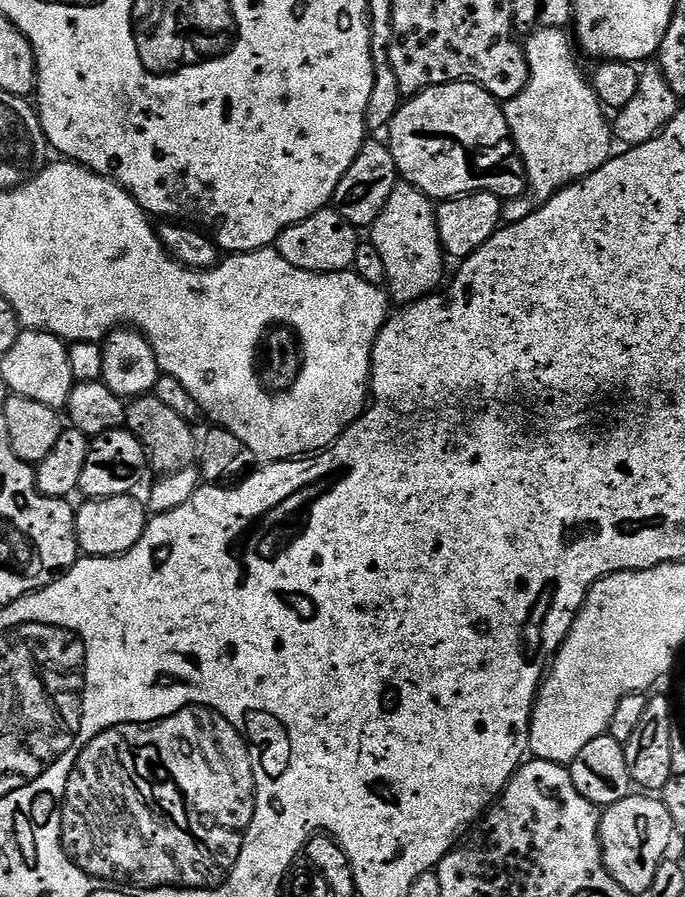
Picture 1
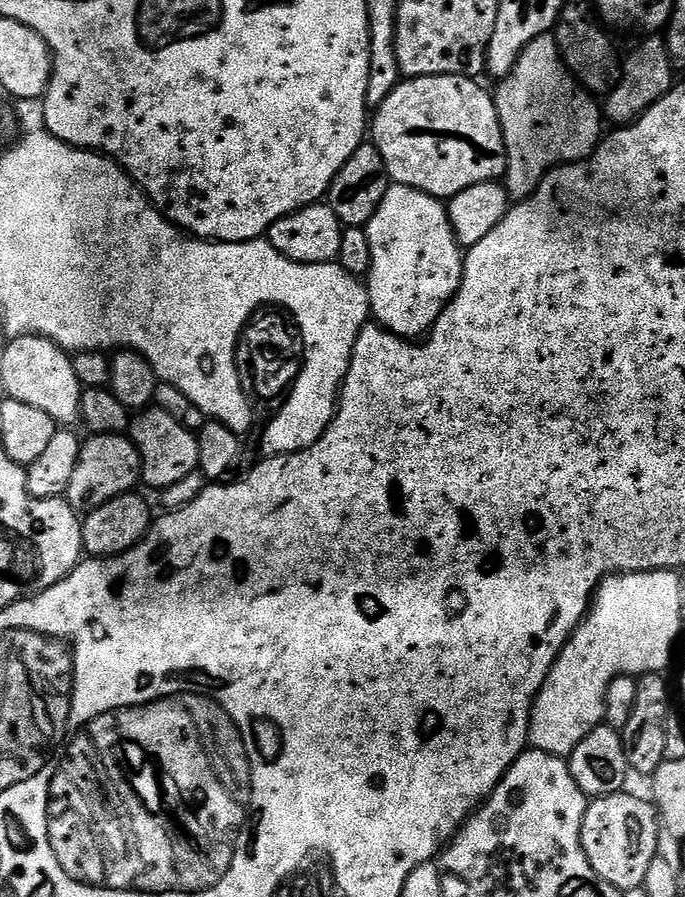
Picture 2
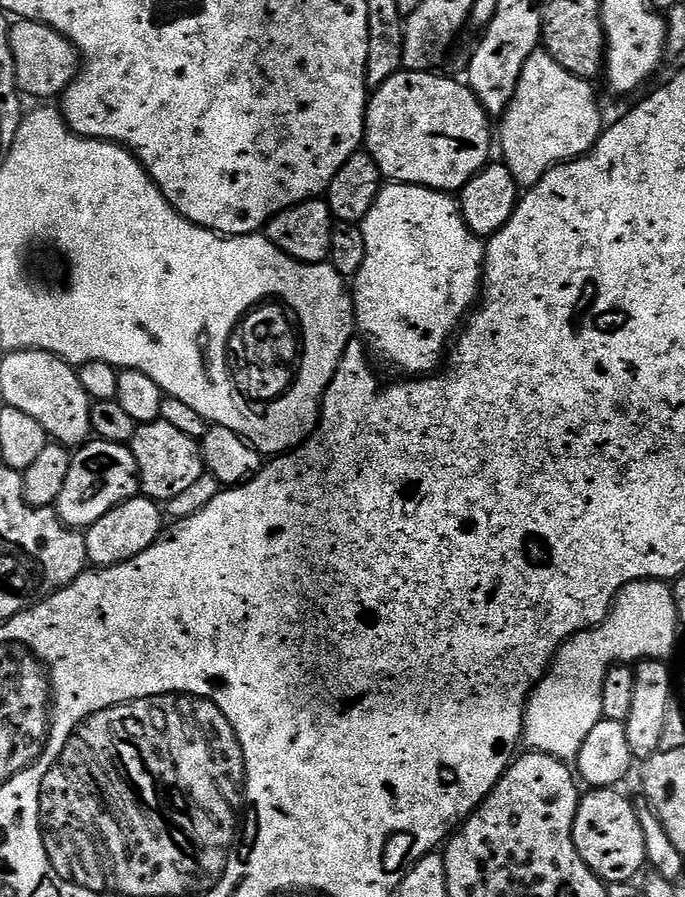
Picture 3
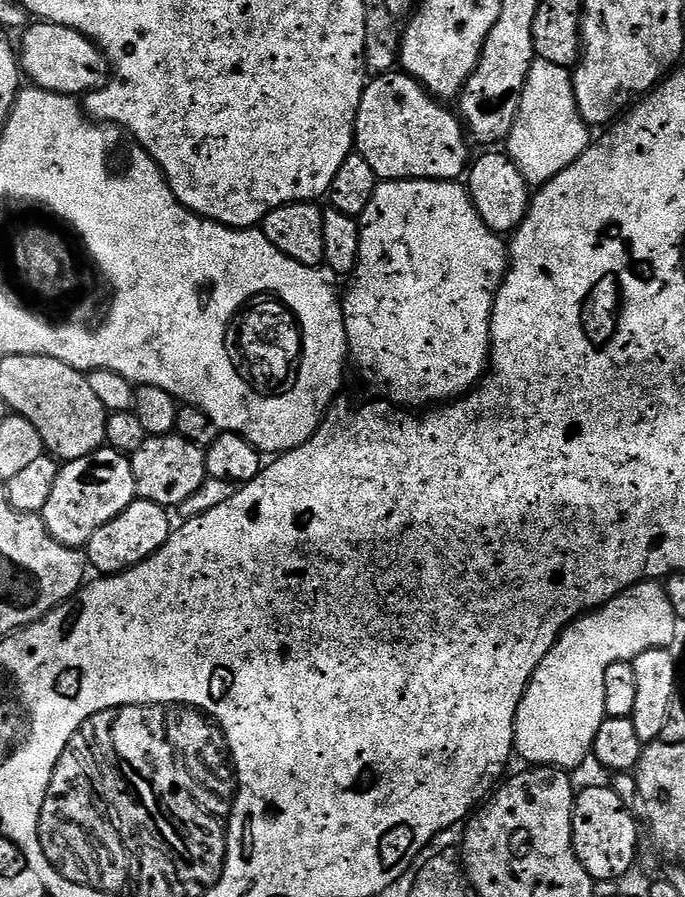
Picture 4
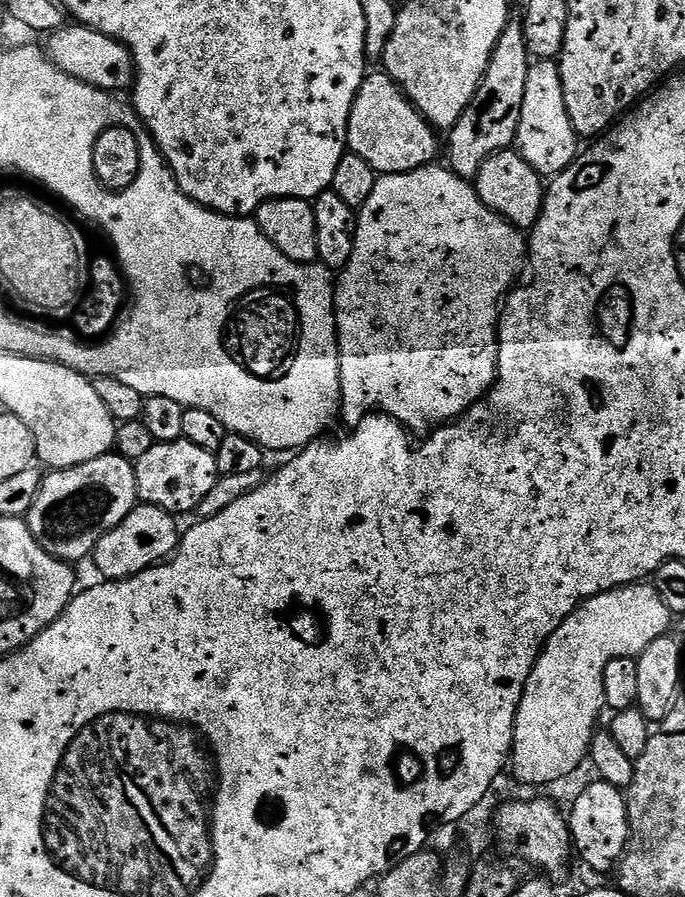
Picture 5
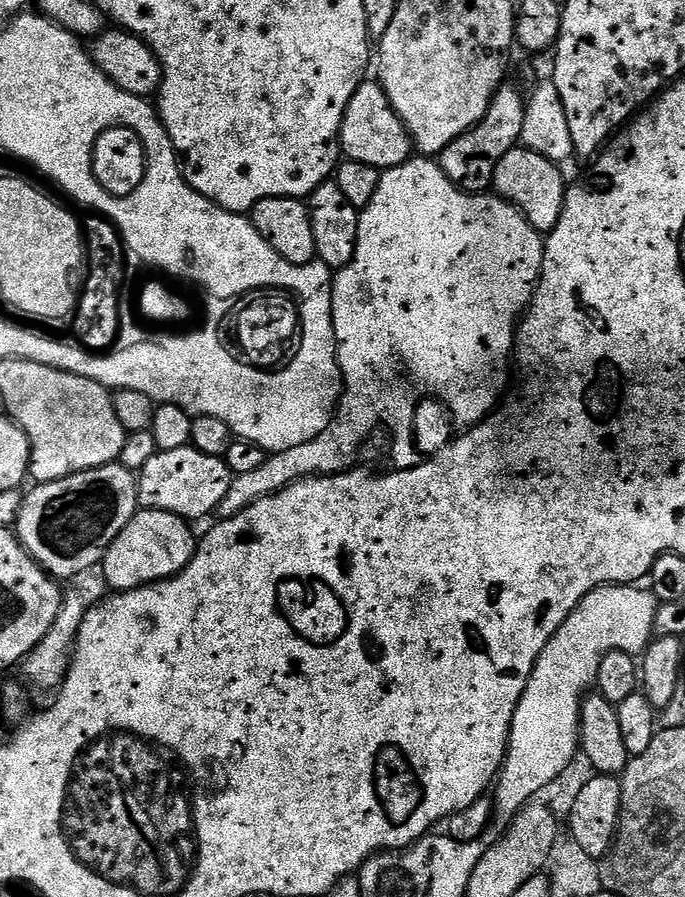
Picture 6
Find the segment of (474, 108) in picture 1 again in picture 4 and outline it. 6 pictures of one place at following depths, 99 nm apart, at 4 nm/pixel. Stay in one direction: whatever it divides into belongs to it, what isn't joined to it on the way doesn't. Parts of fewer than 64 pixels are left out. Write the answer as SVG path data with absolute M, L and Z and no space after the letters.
M393 70L369 79L367 81L364 93L360 99L358 106L358 114L356 115L356 139L354 141L355 151L362 157L366 158L366 162L370 162L370 167L374 169L374 174L381 181L385 180L450 180L459 181L465 175L466 169L470 164L470 155L468 156L469 137L466 135L466 129L457 113L452 112L437 97L433 96L419 80L415 80L413 76L408 75L403 70Z

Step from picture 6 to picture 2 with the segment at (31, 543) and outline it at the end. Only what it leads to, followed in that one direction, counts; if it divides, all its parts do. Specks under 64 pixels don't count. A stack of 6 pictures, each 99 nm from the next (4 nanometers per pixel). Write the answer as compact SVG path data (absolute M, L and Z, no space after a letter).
M96 434L88 439L92 440L83 441L78 466L74 466L74 478L70 478L66 493L68 505L80 514L93 512L114 497L131 493L136 480L138 484L141 479L140 455L127 435Z

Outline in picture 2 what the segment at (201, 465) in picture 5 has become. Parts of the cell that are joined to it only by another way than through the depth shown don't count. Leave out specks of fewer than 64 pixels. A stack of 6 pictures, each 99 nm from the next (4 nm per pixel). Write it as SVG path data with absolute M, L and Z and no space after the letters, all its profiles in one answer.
M149 406L130 420L130 439L136 452L140 455L140 475L143 483L150 487L163 490L174 486L174 482L182 482L190 473L200 466L198 458L197 433L186 426L178 426L166 410Z

